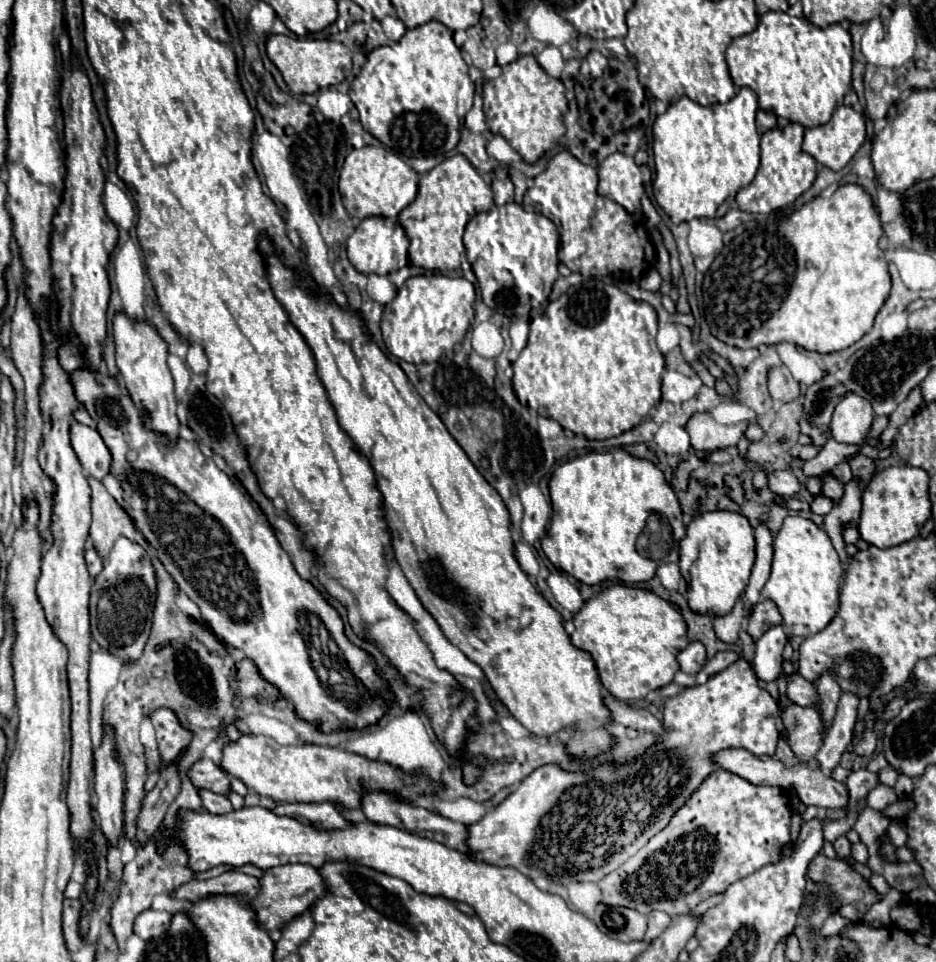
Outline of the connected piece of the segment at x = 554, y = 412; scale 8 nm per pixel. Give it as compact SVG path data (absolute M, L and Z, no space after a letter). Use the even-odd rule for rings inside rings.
M586 280L578 286L570 286L558 300L548 304L544 314L536 316L532 320L528 344L520 352L518 360L512 364L512 368L514 368L514 378L512 378L514 390L520 398L520 402L534 408L540 416L556 420L564 430L570 430L574 434L582 434L590 440L606 440L612 436L620 436L622 432L628 432L634 426L638 426L642 422L642 418L646 418L650 414L650 410L660 402L660 382L662 382L662 372L664 372L664 356L656 346L656 332L658 332L656 310L648 302L638 302L632 296L628 296L626 292L622 292L620 288L616 288L612 284L604 284L602 280Z

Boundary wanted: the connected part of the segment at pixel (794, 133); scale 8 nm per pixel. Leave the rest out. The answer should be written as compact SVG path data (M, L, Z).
M788 124L786 128L772 128L762 136L762 160L756 178L736 194L736 204L740 210L768 214L792 204L802 192L812 186L816 178L816 160L802 152L802 134L804 128L800 124Z

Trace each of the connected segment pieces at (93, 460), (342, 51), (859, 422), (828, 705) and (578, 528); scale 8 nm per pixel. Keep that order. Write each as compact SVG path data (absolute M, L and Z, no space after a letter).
M72 422L70 424L70 444L82 468L86 470L86 474L94 476L96 480L102 480L108 474L112 456L108 452L108 446L104 444L104 440L94 428L84 426L80 422Z
M272 34L268 36L266 52L294 94L314 94L320 88L340 84L352 70L352 52L332 39L317 40L312 36L291 38Z
M846 392L832 414L832 438L844 444L864 444L874 420L868 400L854 392Z
M822 674L818 680L816 680L816 690L820 692L820 716L822 720L830 722L832 716L836 714L836 704L838 704L838 698L840 698L840 686L836 682L836 678L832 674Z
M626 450L588 452L558 466L548 488L552 498L552 524L542 538L542 550L558 570L584 584L600 584L604 580L634 584L652 578L658 566L678 562L678 542L686 534L680 502L664 474L650 460L632 456Z

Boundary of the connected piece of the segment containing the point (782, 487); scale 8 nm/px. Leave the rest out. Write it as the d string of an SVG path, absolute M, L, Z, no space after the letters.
M776 470L768 474L768 488L782 498L790 498L790 496L796 496L796 492L800 490L800 484L790 470Z

